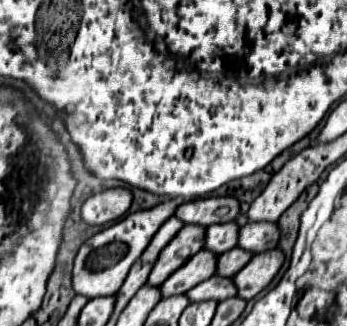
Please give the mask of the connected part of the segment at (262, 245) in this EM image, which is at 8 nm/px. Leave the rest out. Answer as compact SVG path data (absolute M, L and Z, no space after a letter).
M248 222L244 228L240 228L238 246L252 254L258 254L276 248L278 240L280 240L278 222Z

